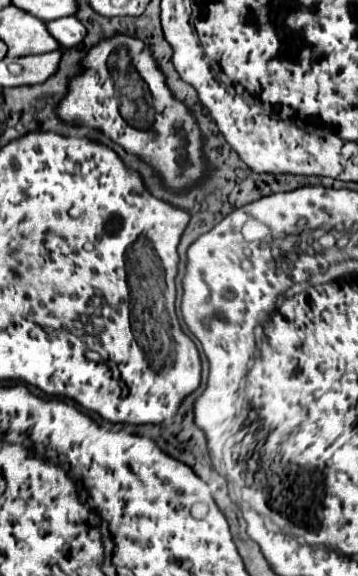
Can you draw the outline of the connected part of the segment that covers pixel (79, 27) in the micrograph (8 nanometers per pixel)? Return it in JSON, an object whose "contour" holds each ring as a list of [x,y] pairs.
{"contour":[[[75,16],[57,18],[55,22],[49,22],[45,26],[47,26],[47,32],[51,32],[51,36],[61,42],[63,48],[77,46],[85,38],[85,34],[87,34],[85,26]]]}

